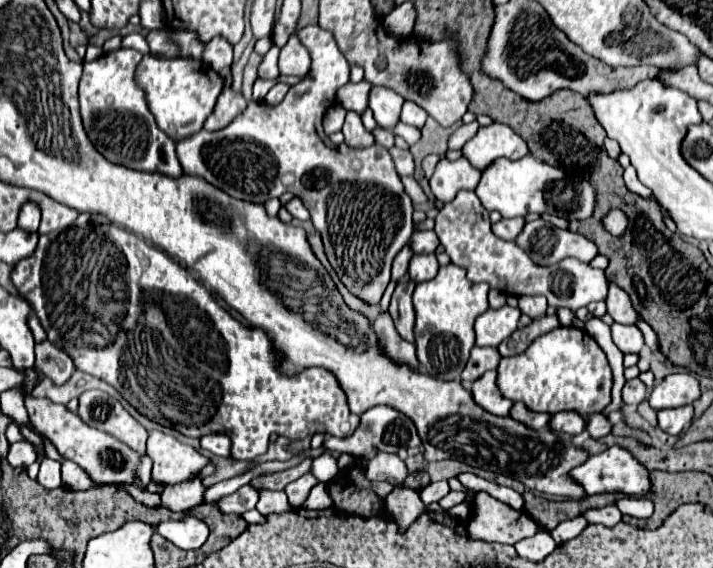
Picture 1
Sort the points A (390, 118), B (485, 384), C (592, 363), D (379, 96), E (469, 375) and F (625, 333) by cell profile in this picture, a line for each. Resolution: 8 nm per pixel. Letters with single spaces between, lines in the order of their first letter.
A D
B
C
E
F

